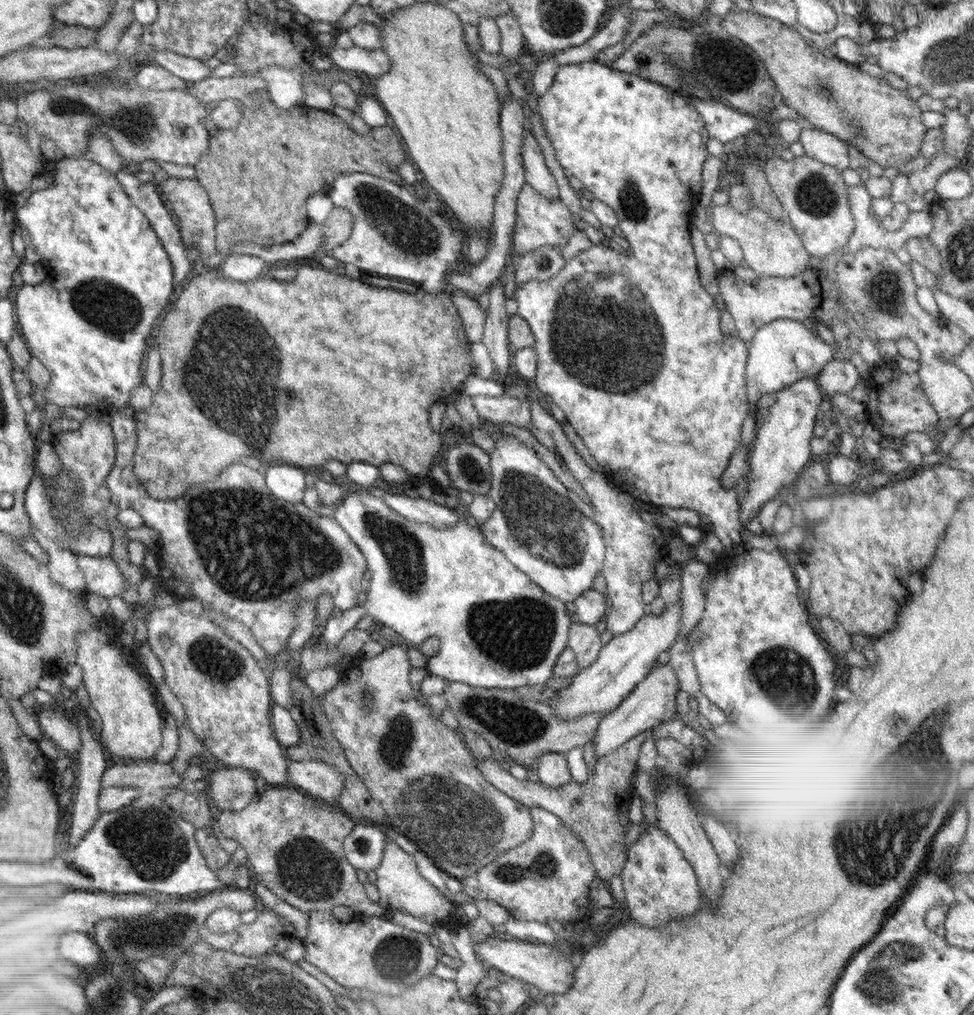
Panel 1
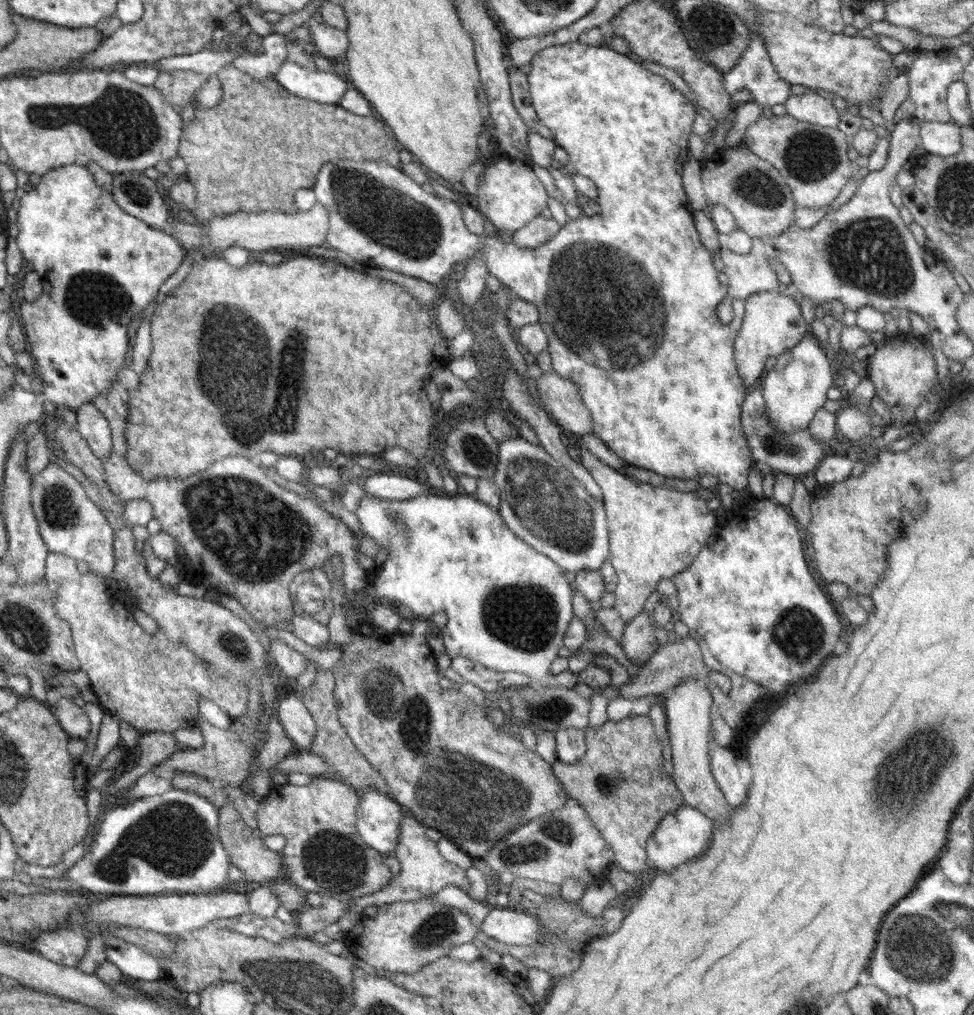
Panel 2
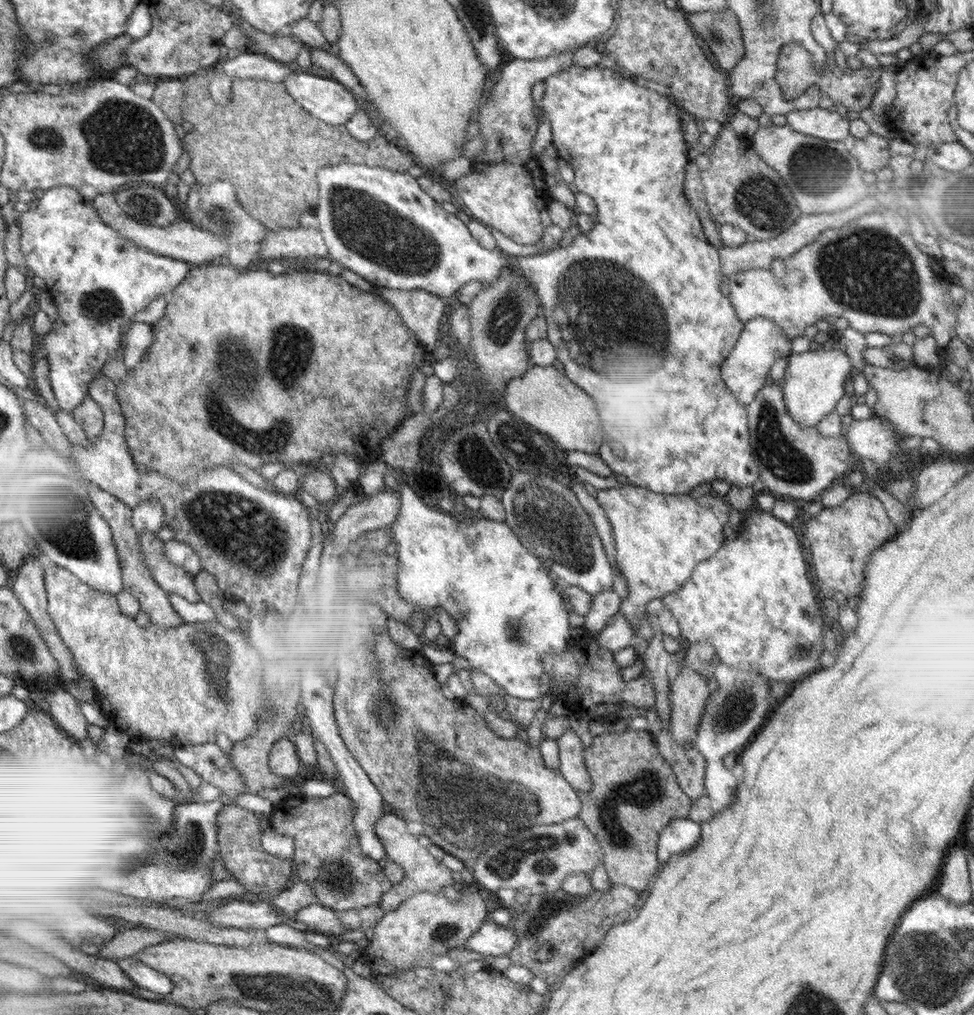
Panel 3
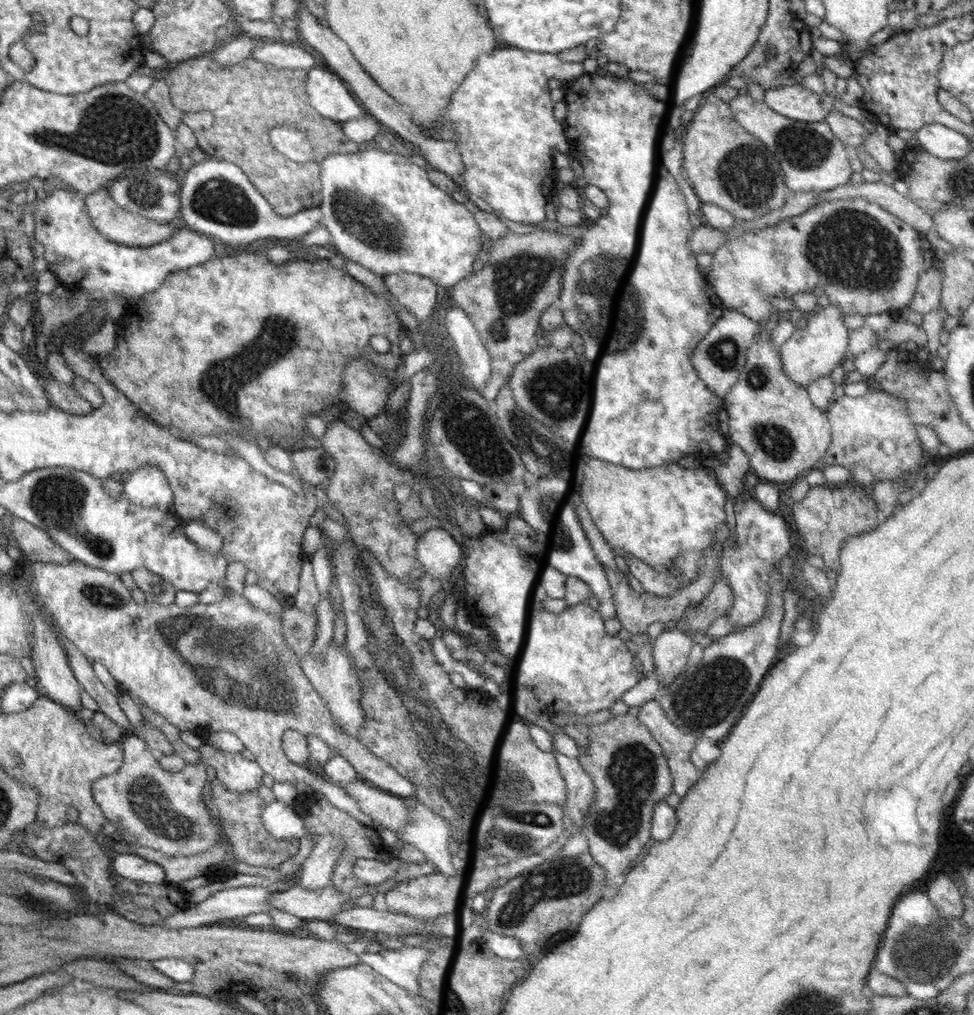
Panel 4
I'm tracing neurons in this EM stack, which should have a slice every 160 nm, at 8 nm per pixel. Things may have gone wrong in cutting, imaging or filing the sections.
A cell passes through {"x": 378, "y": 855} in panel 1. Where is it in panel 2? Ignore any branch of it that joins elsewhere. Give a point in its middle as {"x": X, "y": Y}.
{"x": 380, "y": 822}

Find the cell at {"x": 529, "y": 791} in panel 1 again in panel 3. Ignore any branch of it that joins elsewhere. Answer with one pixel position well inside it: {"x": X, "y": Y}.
{"x": 635, "y": 796}

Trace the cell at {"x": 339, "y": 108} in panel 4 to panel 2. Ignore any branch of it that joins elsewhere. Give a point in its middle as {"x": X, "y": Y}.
{"x": 324, "y": 86}

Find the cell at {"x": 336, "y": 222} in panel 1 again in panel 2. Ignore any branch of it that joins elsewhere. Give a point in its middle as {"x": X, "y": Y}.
{"x": 254, "y": 232}

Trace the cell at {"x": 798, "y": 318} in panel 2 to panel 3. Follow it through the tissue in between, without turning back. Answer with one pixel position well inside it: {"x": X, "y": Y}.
{"x": 746, "y": 371}

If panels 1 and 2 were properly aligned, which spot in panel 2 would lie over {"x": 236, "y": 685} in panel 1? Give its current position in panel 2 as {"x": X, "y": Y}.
{"x": 252, "y": 678}

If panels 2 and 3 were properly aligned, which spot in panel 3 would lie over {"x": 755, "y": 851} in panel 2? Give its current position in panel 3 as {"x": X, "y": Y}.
{"x": 757, "y": 867}

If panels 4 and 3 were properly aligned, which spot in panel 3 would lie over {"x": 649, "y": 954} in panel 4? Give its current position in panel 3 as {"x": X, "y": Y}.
{"x": 663, "y": 973}

